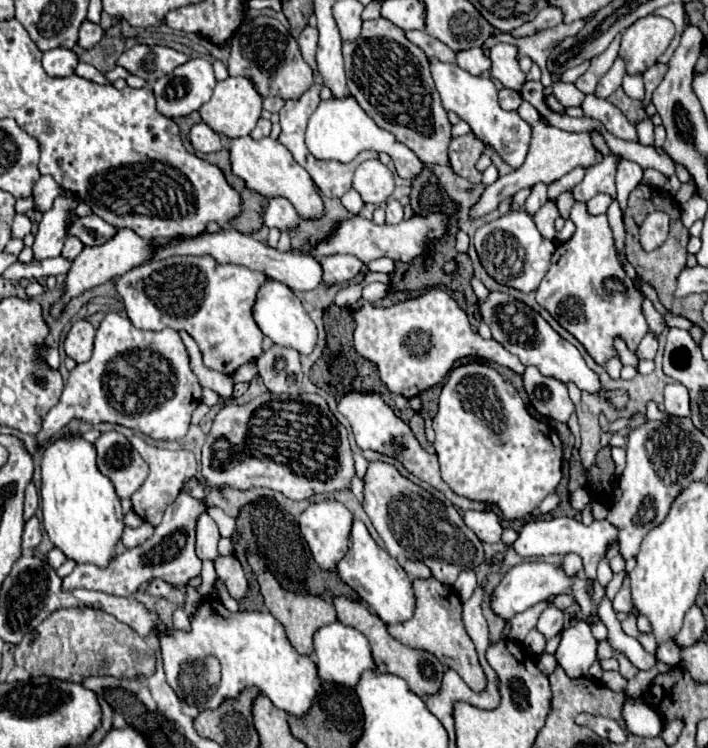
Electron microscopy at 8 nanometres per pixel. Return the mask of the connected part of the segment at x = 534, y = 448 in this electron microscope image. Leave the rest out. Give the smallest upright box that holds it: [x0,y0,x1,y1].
[434,364,562,520]

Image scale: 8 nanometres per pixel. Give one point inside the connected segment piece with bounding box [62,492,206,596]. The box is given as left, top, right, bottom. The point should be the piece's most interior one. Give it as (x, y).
(169, 554)

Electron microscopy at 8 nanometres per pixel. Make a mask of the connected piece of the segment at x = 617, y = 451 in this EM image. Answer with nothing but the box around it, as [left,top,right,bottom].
[612,448,626,478]

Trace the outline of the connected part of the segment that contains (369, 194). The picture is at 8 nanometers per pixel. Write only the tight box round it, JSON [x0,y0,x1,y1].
[354,160,394,206]

